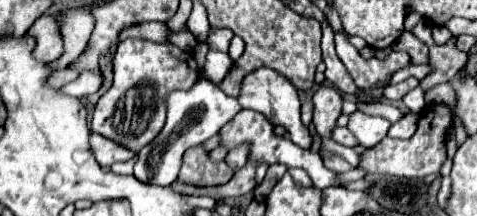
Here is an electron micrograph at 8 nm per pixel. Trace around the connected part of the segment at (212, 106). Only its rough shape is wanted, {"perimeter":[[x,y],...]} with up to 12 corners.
{"perimeter":[[205,76],[165,98],[167,122],[139,152],[135,176],[169,186],[187,148],[215,136],[239,110]]}

